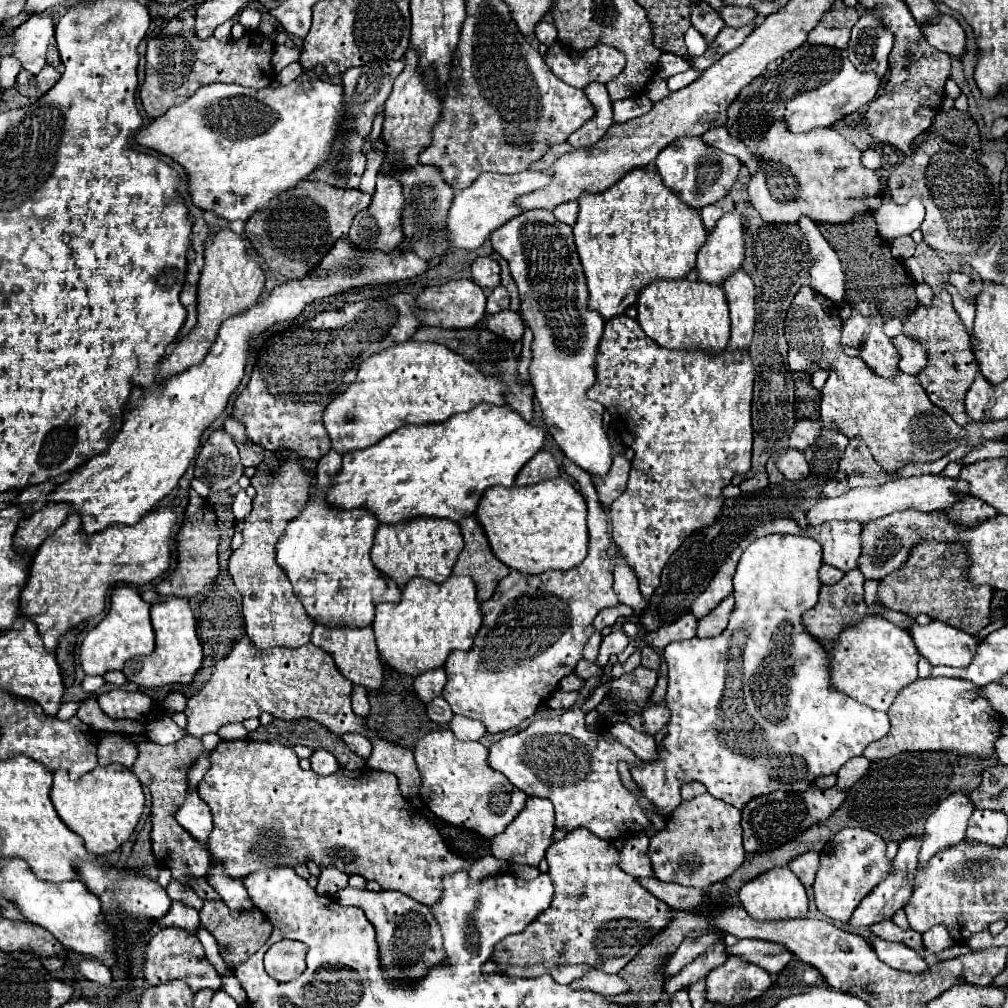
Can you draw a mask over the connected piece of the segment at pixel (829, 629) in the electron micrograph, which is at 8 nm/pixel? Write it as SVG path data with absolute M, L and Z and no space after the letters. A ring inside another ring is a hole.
M852 569L848 573L844 573L844 579L838 581L836 585L822 585L820 589L820 599L816 603L816 607L812 607L806 615L804 615L804 625L806 629L818 639L818 641L834 641L840 637L840 633L846 627L854 627L862 621L862 617L866 615L866 603L864 603L864 575L860 569Z

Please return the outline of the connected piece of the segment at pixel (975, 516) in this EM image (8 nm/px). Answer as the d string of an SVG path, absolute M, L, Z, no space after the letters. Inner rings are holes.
M974 497L974 499L966 499L966 503L958 503L958 507L952 507L950 511L946 511L948 517L956 523L962 523L962 525L976 525L978 521L986 519L986 517L994 517L998 515L998 511L984 503L982 499Z

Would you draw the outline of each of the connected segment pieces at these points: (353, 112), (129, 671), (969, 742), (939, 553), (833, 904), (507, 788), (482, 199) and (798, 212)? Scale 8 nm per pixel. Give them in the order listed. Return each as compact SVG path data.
M378 61L372 65L352 67L342 73L342 87L344 87L344 101L342 101L342 123L340 123L340 135L336 135L332 143L332 151L324 165L314 169L306 181L316 179L324 181L332 187L342 189L358 189L360 177L366 169L366 157L362 153L362 145L366 135L372 129L372 119L384 111L384 103L392 93L392 85L396 75L400 75L404 67L404 61Z
M170 597L152 605L152 627L156 633L156 649L148 657L136 656L122 669L126 679L138 687L164 687L172 683L190 683L202 665L202 645L196 635L196 619L190 603L180 597Z
M916 679L896 695L888 709L890 733L880 741L870 743L862 755L868 761L892 757L902 751L958 751L962 755L992 755L994 739L1000 735L1004 719L994 713L986 699L978 699L974 691L978 691L978 687L964 679Z
M924 541L914 547L904 567L884 577L878 587L878 597L884 607L916 617L920 613L930 619L944 621L956 629L976 635L990 625L990 599L992 589L986 585L974 587L968 583L966 571L970 567L968 555L960 543L934 543Z
M842 829L820 853L820 869L814 881L816 907L834 921L848 921L858 903L888 875L892 875L892 861L886 857L884 839L868 829Z
M440 729L418 741L414 749L416 765L422 775L420 797L428 809L446 823L472 829L484 837L494 837L512 823L524 809L526 795L502 773L486 767L488 749L478 741L460 741L450 729Z
M522 171L514 175L500 175L500 173L482 173L468 189L456 193L454 203L448 215L448 235L452 247L456 249L478 249L486 237L522 213L520 205L516 203L518 197L542 189L550 183L550 173L544 171Z
M774 123L774 127L770 127L770 131L756 141L756 147L760 169L756 175L752 175L748 193L762 219L770 223L798 223L804 215L810 215L810 219L816 223L846 223L856 215L872 213L882 203L882 187L876 171L864 169L860 163L862 151L844 141L844 137L832 127L818 127L814 131L794 135L786 131L784 123Z

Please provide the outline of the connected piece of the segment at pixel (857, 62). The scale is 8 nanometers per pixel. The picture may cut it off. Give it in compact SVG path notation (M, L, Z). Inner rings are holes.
M864 13L852 27L852 37L848 43L848 59L858 71L872 71L878 79L884 79L888 71L888 53L892 49L894 37L882 27L876 13Z

